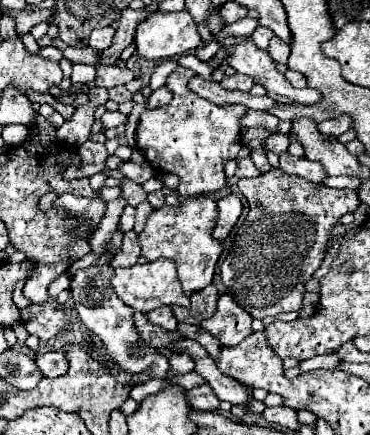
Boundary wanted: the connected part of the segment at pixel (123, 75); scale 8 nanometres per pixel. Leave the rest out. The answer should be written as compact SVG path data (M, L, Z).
M97 65L97 77L95 83L99 87L117 87L117 85L125 85L127 81L131 81L135 75L129 69L119 69L115 65Z

